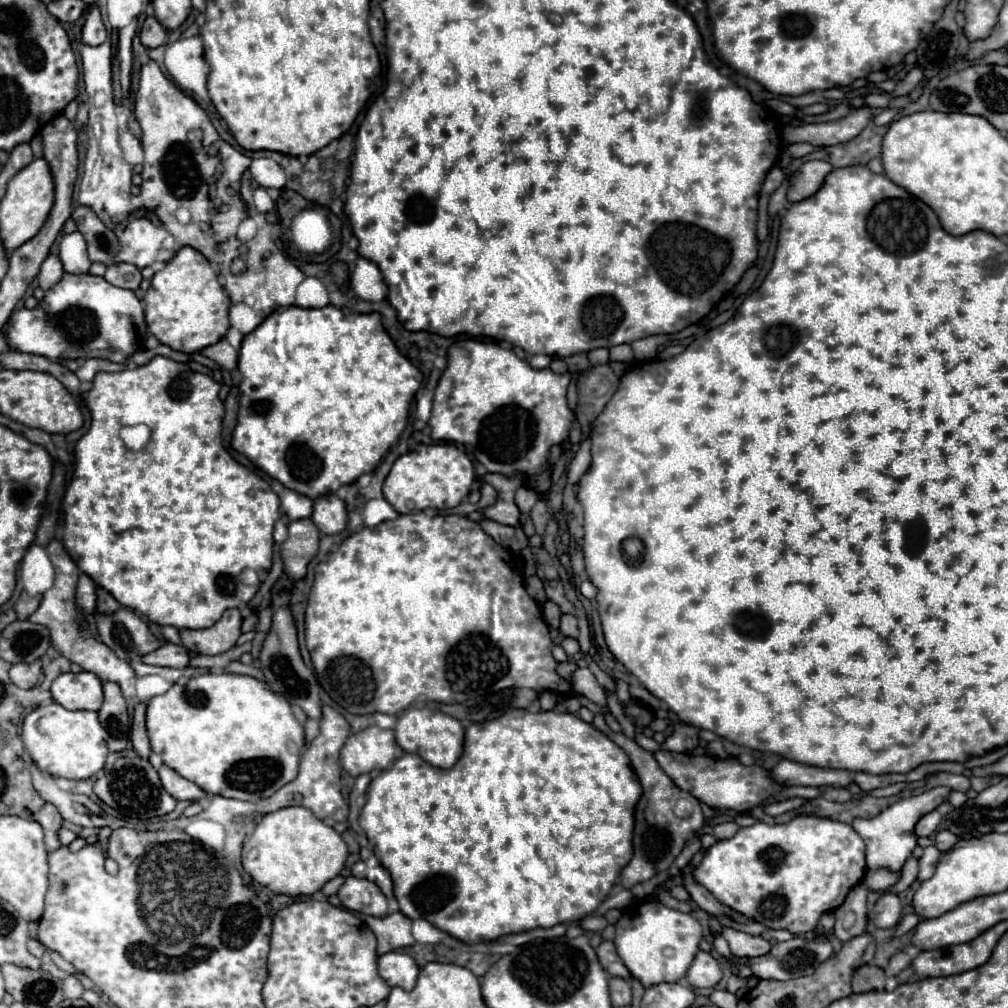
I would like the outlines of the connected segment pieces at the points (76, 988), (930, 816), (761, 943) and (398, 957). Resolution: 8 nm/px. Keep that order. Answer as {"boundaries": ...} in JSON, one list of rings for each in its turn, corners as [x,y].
{"boundaries":[[[[68,976],[64,980],[64,996],[66,998],[80,998],[82,992],[84,992],[84,988],[76,976]]],[[[932,810],[928,814],[924,814],[916,826],[914,826],[914,834],[916,836],[932,836],[936,830],[938,830],[938,824],[940,824],[940,812],[938,810]]],[[[724,926],[722,928],[722,936],[728,940],[730,950],[736,958],[756,958],[756,956],[764,956],[770,952],[770,942],[764,940],[762,936],[752,936],[734,928]]],[[[388,952],[378,956],[378,972],[388,986],[412,990],[420,968],[416,966],[414,958],[408,956],[406,952]]]]}

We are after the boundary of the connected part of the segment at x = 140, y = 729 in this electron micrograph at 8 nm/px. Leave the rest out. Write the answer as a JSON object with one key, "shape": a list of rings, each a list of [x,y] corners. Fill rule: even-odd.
{"shape":[[[138,704],[136,710],[134,710],[134,718],[132,718],[132,744],[134,744],[134,750],[140,758],[148,760],[150,756],[150,742],[148,742],[148,736],[146,736],[146,724],[144,724],[144,714],[146,714],[146,704]]]}

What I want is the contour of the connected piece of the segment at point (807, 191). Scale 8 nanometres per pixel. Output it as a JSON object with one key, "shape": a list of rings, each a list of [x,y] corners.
{"shape":[[[826,160],[804,162],[792,174],[790,188],[788,188],[788,202],[800,202],[802,198],[808,198],[810,194],[814,194],[822,186],[828,172],[832,172],[832,166]]]}

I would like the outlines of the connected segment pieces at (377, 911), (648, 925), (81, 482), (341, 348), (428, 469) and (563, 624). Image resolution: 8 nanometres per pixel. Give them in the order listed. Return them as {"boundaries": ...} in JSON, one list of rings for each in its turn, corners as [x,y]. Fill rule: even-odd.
{"boundaries":[[[[348,876],[342,888],[338,890],[338,898],[342,906],[352,912],[370,914],[376,918],[382,918],[388,914],[388,898],[370,880]]],[[[646,900],[628,908],[616,924],[616,950],[626,968],[642,986],[660,982],[682,982],[702,940],[702,926],[690,914],[670,910],[658,900]]],[[[164,356],[152,358],[148,364],[132,368],[132,370],[122,370],[122,372],[98,372],[92,380],[92,390],[86,396],[86,406],[90,408],[92,414],[92,424],[90,430],[78,440],[76,444],[76,468],[72,482],[66,490],[64,496],[64,512],[66,512],[66,524],[64,524],[64,548],[68,554],[74,558],[78,568],[88,574],[98,586],[106,588],[122,606],[136,610],[138,614],[144,614],[150,622],[160,624],[160,626],[174,626],[178,630],[182,628],[206,628],[212,626],[224,610],[236,608],[242,602],[250,602],[252,596],[256,594],[258,586],[248,586],[242,584],[240,574],[242,570],[250,568],[256,572],[270,570],[272,566],[272,530],[274,522],[280,516],[280,500],[272,492],[270,484],[262,478],[258,478],[254,472],[250,472],[246,466],[238,464],[222,446],[222,418],[224,418],[224,404],[218,398],[220,386],[214,382],[210,376],[200,374],[190,370],[182,362],[174,362]],[[134,424],[146,424],[150,426],[150,440],[140,452],[124,450],[124,442],[120,438],[120,428],[122,426],[134,426]]],[[[328,304],[324,308],[300,308],[300,306],[288,306],[284,310],[276,310],[270,314],[258,328],[254,328],[242,342],[240,358],[238,358],[238,370],[242,374],[240,382],[240,408],[234,432],[232,432],[232,448],[244,454],[254,466],[264,470],[268,476],[280,480],[286,488],[306,494],[308,498],[318,498],[322,494],[336,492],[340,486],[356,482],[362,474],[372,472],[382,456],[390,450],[390,446],[398,440],[402,430],[408,424],[410,404],[414,400],[416,390],[420,388],[422,374],[420,370],[398,352],[396,344],[388,336],[388,332],[382,326],[382,318],[378,312],[372,314],[344,314],[336,306]]],[[[456,444],[418,446],[414,452],[400,456],[384,480],[384,498],[398,514],[410,514],[424,508],[454,508],[470,492],[474,482],[474,466],[466,452]]],[[[570,614],[562,616],[562,620],[560,620],[560,632],[562,632],[564,636],[568,636],[568,638],[578,638],[578,624],[576,624],[576,618],[570,616]]]]}

